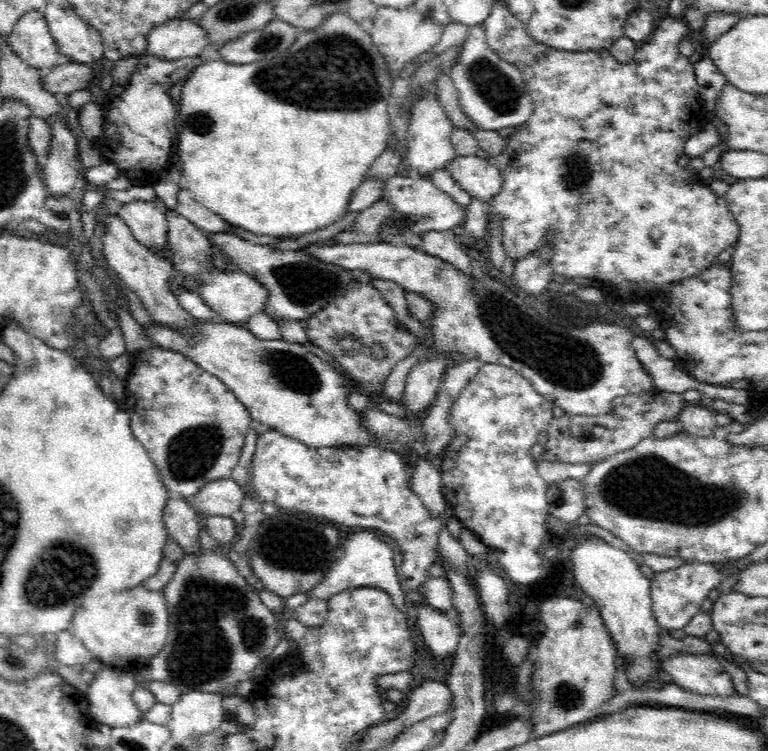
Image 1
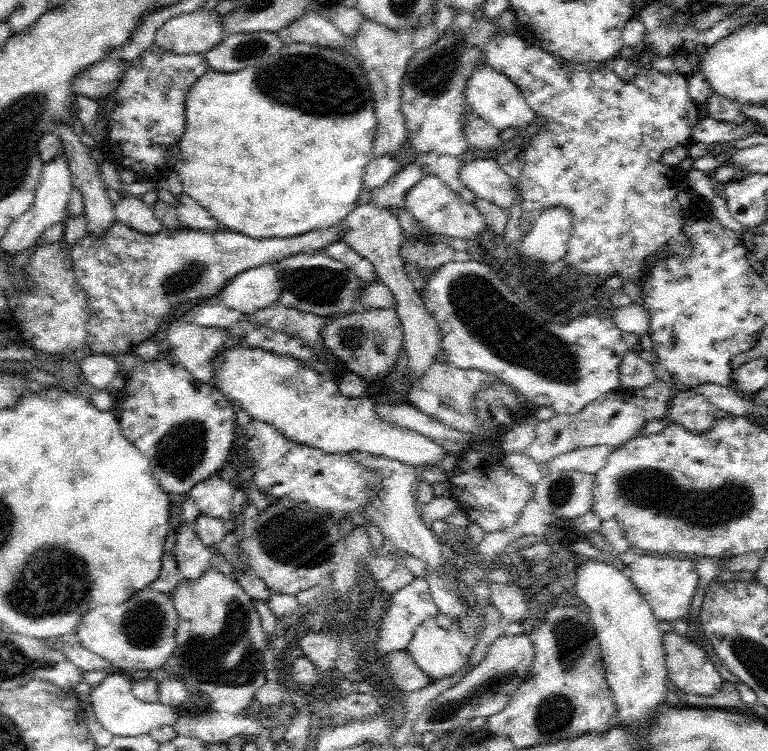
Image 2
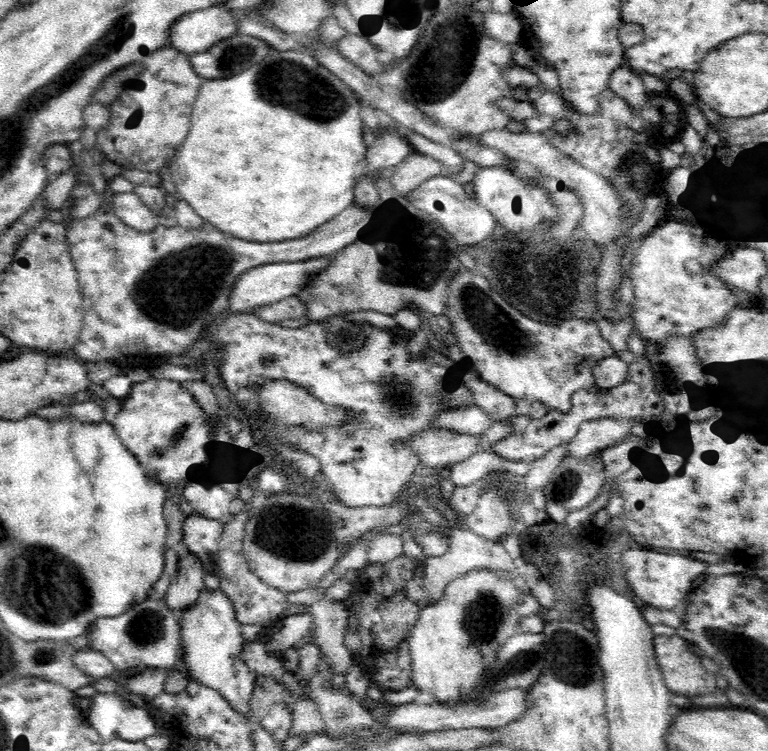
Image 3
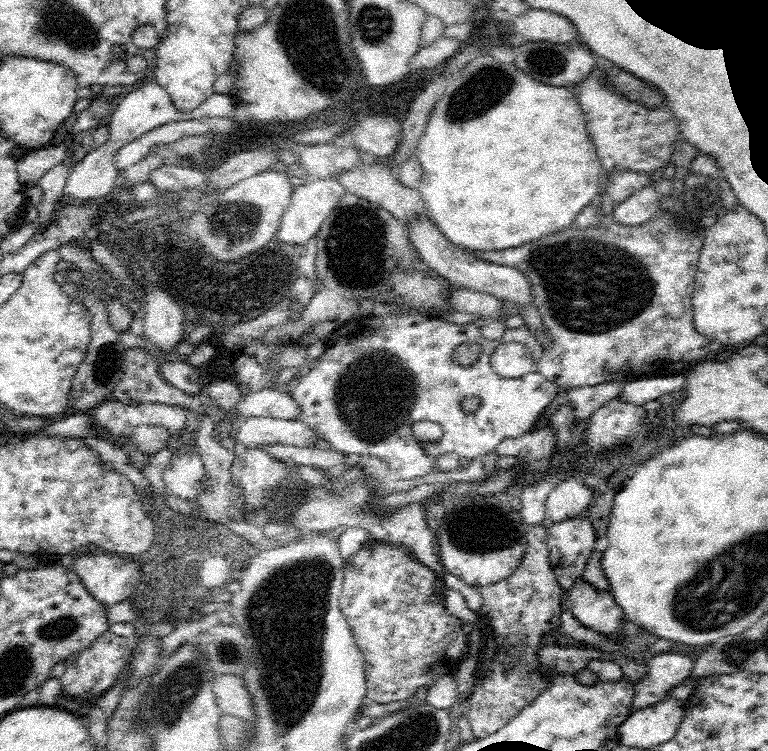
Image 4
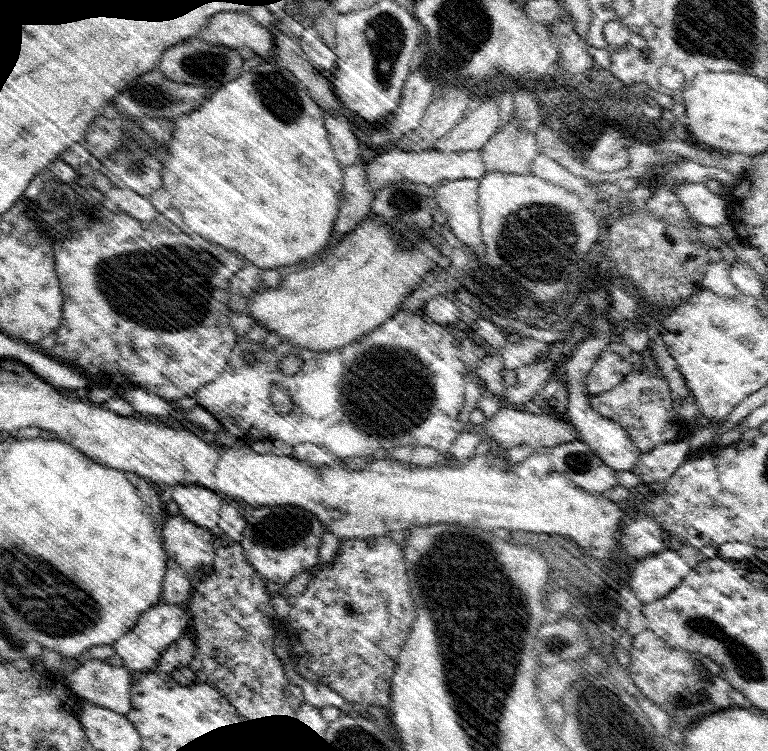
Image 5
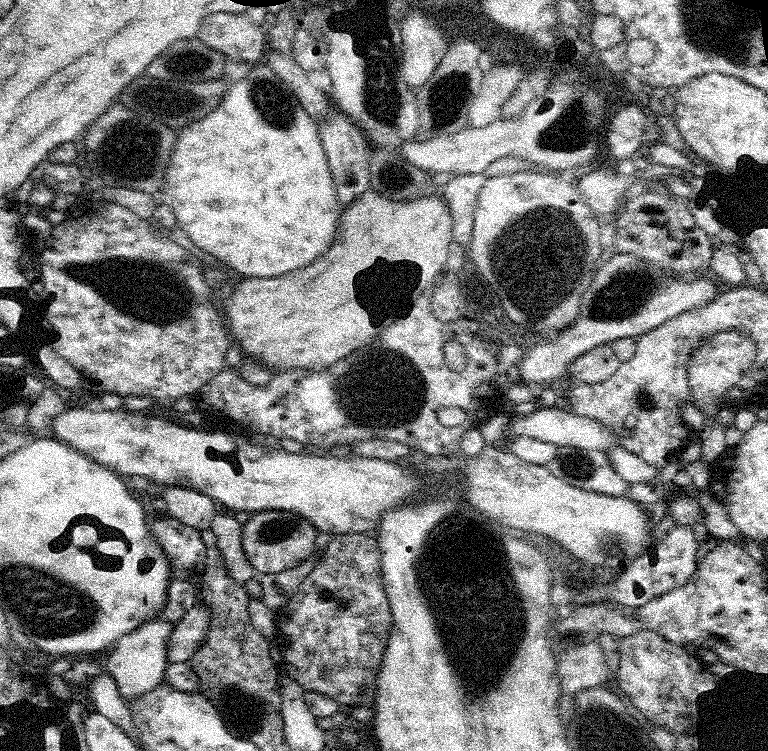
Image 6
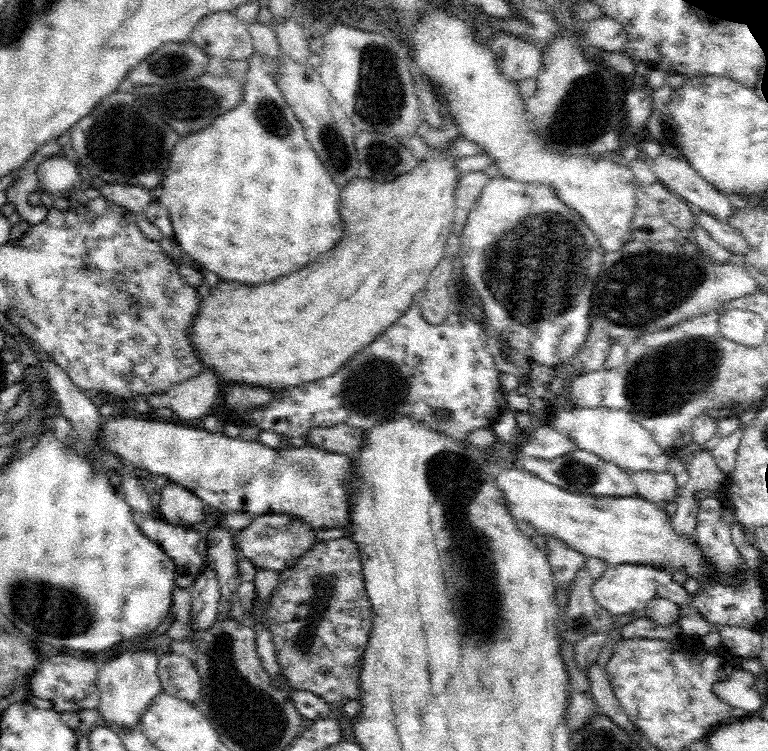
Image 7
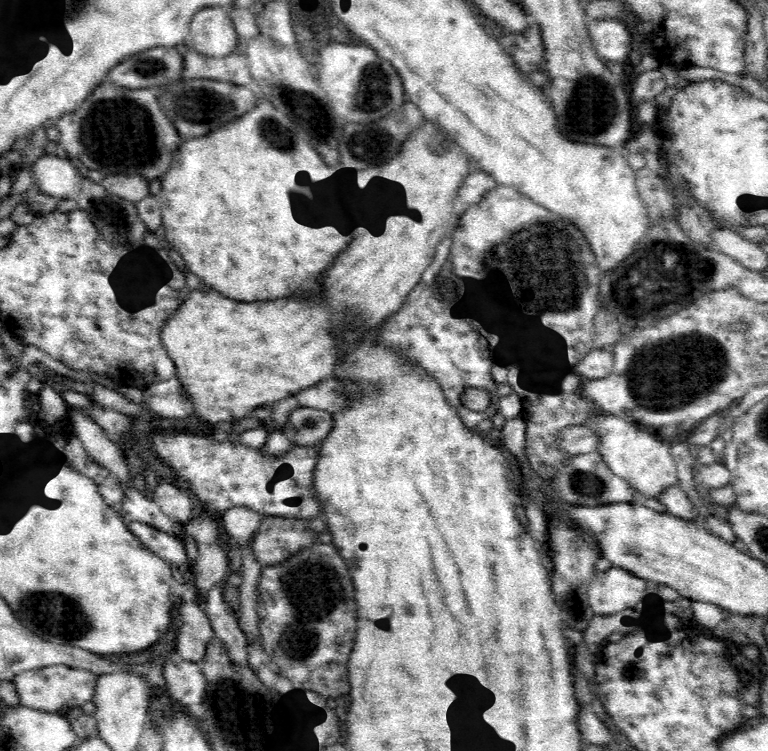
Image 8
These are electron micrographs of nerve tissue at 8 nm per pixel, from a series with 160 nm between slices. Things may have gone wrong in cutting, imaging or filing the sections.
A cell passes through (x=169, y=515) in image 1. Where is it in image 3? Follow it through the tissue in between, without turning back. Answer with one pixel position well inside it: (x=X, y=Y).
(x=186, y=589)

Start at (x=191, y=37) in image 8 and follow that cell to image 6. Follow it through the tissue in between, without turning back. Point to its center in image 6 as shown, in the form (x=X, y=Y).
(x=232, y=34)

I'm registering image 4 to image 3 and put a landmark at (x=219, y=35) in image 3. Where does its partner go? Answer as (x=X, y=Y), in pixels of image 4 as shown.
(x=548, y=35)

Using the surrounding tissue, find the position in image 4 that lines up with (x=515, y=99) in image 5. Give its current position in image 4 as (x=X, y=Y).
(x=252, y=99)

